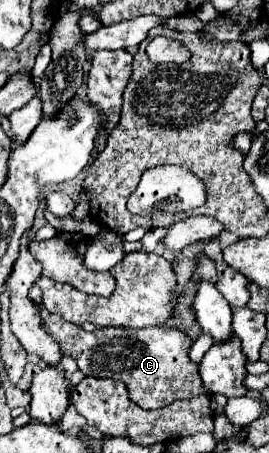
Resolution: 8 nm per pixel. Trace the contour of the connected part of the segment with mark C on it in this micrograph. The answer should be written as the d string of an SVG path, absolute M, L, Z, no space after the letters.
M52 313L44 315L42 327L58 341L64 355L70 355L72 359L76 359L76 363L78 363L78 367L84 375L110 377L110 379L124 381L130 389L130 399L134 403L138 403L140 407L160 409L160 407L170 405L172 401L192 399L192 397L204 393L204 387L202 387L202 381L200 381L200 375L198 375L198 365L192 363L190 357L188 357L188 349L192 345L192 339L178 329L170 329L170 327L148 327L148 329L100 327L94 333L86 333L82 327L68 323L60 315L52 315Z

